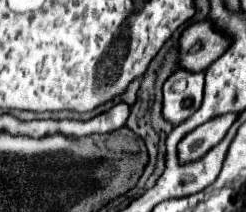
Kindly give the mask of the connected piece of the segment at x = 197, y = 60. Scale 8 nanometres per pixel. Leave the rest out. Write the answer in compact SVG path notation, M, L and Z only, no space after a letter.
M207 22L191 24L179 38L179 68L205 70L229 46L229 40L215 32Z

